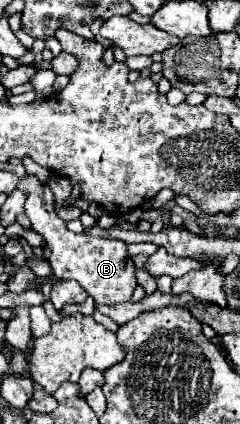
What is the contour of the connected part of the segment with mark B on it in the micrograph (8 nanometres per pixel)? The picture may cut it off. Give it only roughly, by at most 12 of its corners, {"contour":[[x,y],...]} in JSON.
{"contour":[[28,175],[24,213],[50,247],[56,279],[96,301],[130,301],[138,281],[126,244],[72,233],[48,185]]}

